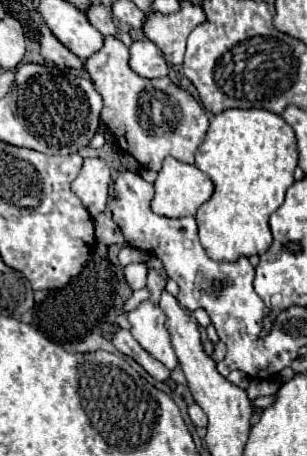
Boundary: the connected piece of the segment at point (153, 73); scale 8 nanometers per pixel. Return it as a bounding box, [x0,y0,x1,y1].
[128,39,170,79]

